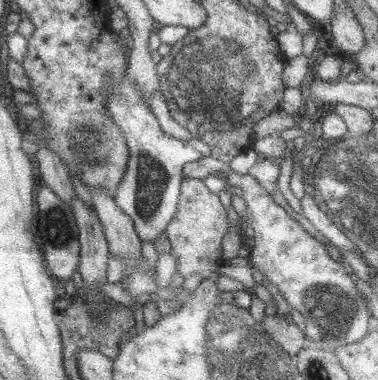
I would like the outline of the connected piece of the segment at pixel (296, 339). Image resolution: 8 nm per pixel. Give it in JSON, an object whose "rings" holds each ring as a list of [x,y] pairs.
{"rings":[[[264,316],[261,326],[267,335],[291,358],[303,349],[305,333],[286,316]]]}

